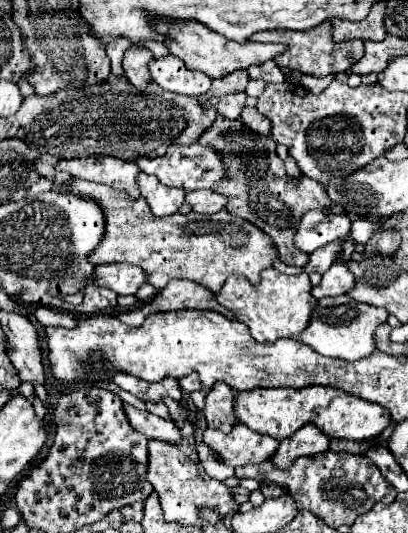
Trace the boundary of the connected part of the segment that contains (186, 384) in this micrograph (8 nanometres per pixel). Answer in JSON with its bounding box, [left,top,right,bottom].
[179,373,201,395]

